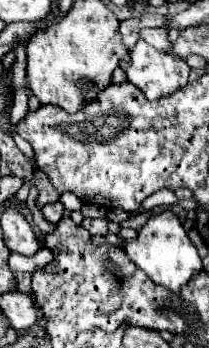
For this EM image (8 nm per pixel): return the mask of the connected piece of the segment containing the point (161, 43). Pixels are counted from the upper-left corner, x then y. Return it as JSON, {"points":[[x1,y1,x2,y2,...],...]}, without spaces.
{"points":[[141,28,139,30,139,38,145,40,147,44,155,46,157,50,163,50,163,52,173,54,171,44,167,42,167,30,165,28]]}

